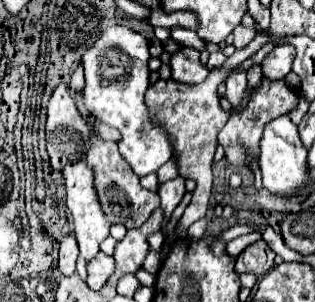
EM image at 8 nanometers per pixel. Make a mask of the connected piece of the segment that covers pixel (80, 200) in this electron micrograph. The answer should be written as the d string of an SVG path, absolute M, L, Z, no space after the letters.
M79 159L73 165L67 165L63 169L63 175L65 175L65 185L67 185L67 207L75 221L75 239L77 239L79 251L81 251L79 259L77 259L77 275L81 279L87 279L87 261L91 261L91 257L95 257L101 251L99 245L109 237L111 223L107 221L105 213L101 211L101 205L99 205L95 189L93 189L93 171L87 167L85 159Z

